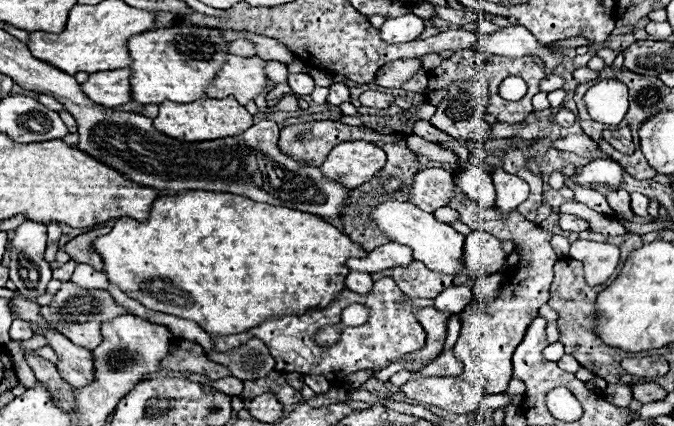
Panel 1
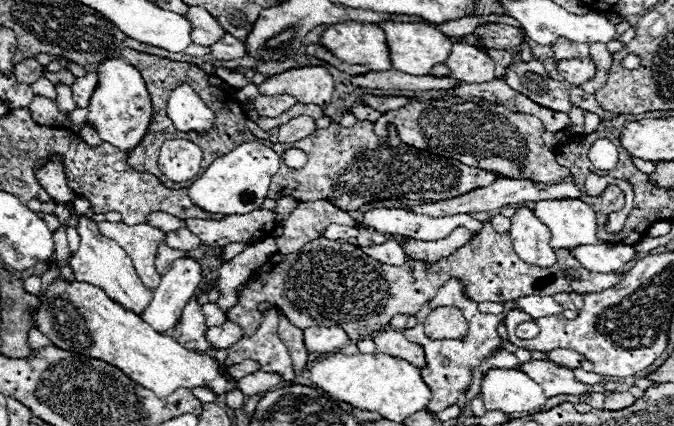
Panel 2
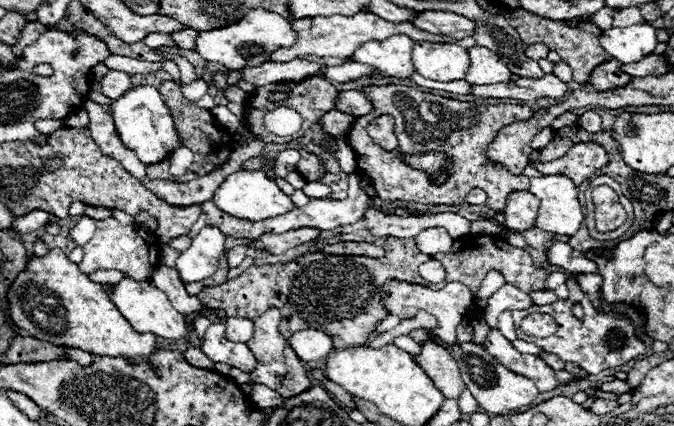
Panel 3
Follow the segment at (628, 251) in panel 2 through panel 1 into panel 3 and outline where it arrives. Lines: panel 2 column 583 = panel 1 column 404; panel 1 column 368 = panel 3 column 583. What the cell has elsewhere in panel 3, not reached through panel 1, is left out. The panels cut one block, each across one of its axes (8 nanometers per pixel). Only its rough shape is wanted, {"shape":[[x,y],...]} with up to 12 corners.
{"shape":[[568,242],[548,250],[548,262],[566,272],[598,270],[594,260]]}

